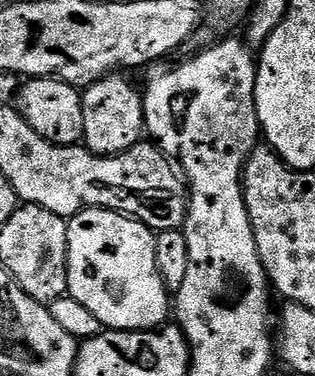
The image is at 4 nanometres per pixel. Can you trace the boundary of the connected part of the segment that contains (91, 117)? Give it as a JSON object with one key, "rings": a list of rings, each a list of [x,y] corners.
{"rings":[[[113,73],[96,83],[83,88],[80,100],[82,101],[82,125],[84,126],[83,146],[87,147],[94,155],[121,155],[135,143],[145,138],[144,125],[144,96],[141,88],[136,88],[128,79],[123,79],[123,74]]]}

